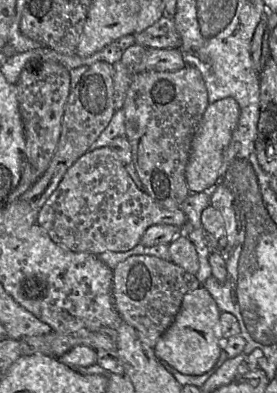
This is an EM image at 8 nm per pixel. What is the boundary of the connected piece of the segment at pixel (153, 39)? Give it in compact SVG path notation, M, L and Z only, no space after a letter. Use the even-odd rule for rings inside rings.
M163 16L150 27L135 35L136 43L155 49L179 49L181 37L172 18Z

